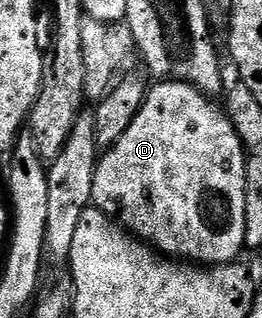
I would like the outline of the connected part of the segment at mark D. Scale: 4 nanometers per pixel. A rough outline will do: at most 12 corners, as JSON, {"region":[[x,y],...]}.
{"region":[[160,81],[99,156],[92,202],[157,252],[245,250],[246,148]]}

